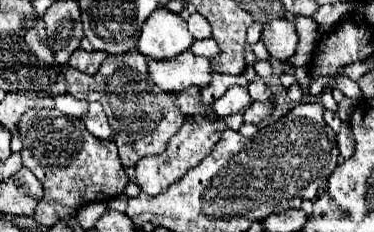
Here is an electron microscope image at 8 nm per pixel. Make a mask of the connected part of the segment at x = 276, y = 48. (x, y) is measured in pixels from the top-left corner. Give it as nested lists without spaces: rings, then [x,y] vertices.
[[[273,19],[267,25],[263,25],[261,41],[271,57],[285,61],[295,55],[299,35],[295,31],[295,25],[287,19]]]

